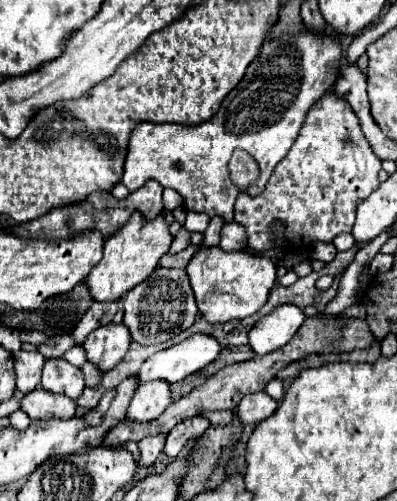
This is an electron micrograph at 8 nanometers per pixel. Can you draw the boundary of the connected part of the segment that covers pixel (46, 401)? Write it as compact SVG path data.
M36 388L28 396L20 400L22 410L30 416L30 420L54 420L54 418L74 418L76 416L76 402L64 394L44 392Z

